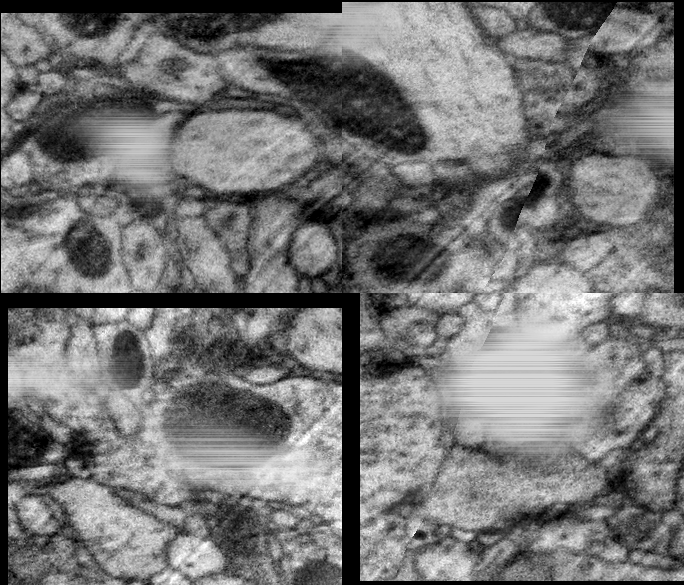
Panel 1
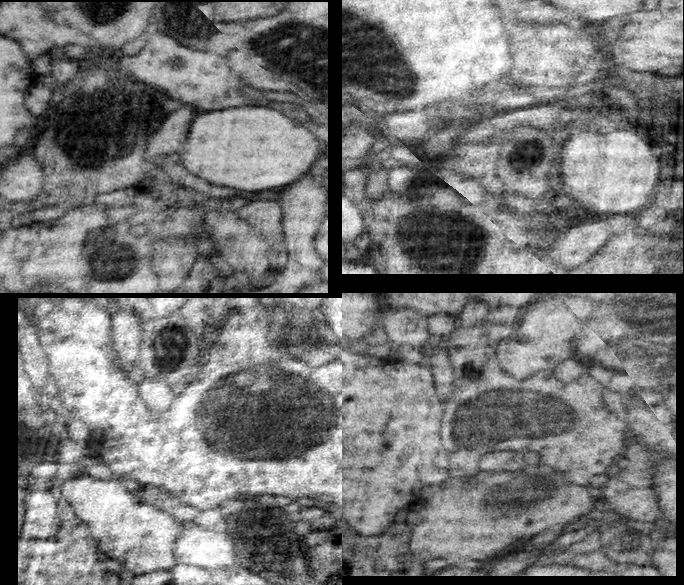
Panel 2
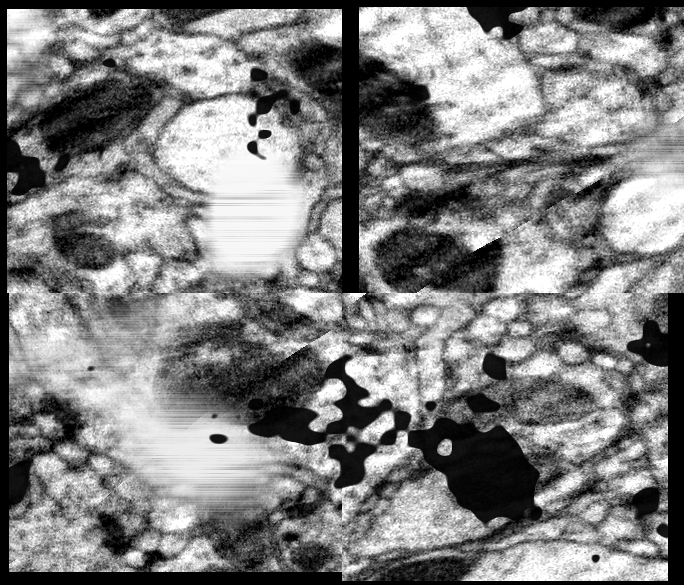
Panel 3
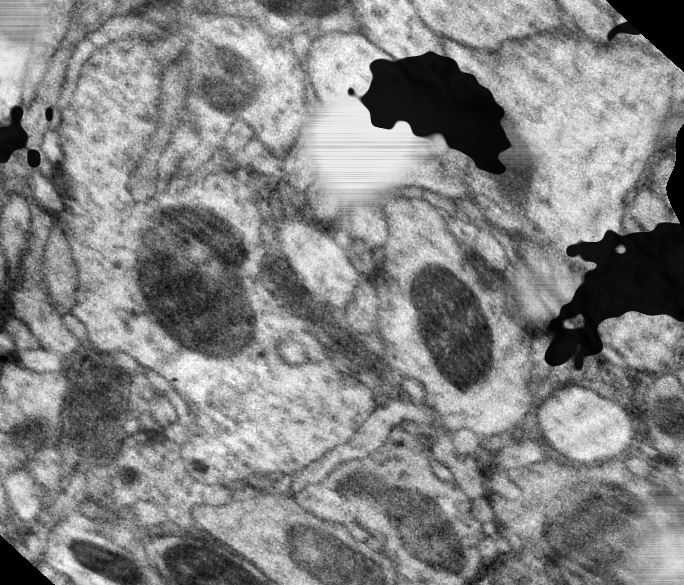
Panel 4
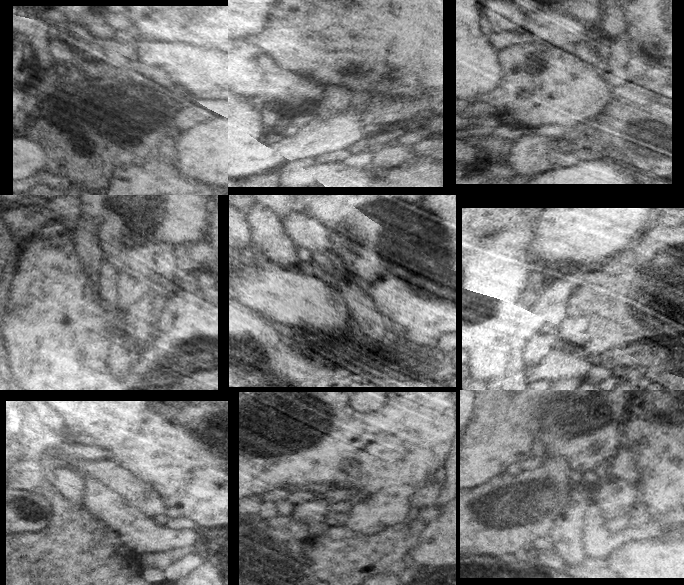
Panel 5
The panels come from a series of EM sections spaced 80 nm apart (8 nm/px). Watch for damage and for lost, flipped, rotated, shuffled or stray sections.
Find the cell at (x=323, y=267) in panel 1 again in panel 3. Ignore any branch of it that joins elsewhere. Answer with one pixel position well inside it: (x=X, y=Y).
(x=314, y=254)

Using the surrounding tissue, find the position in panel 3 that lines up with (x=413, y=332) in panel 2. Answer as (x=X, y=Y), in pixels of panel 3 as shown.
(x=399, y=323)

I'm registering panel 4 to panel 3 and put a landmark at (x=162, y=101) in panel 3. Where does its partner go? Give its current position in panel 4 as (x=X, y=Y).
(x=345, y=16)

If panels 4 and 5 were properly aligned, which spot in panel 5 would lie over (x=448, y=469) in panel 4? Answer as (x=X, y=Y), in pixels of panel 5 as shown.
(x=542, y=375)

